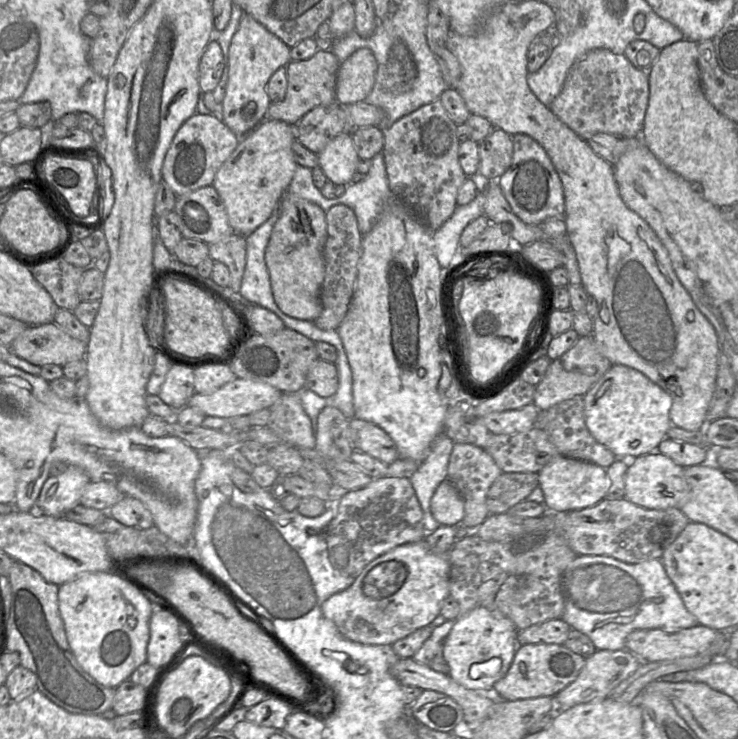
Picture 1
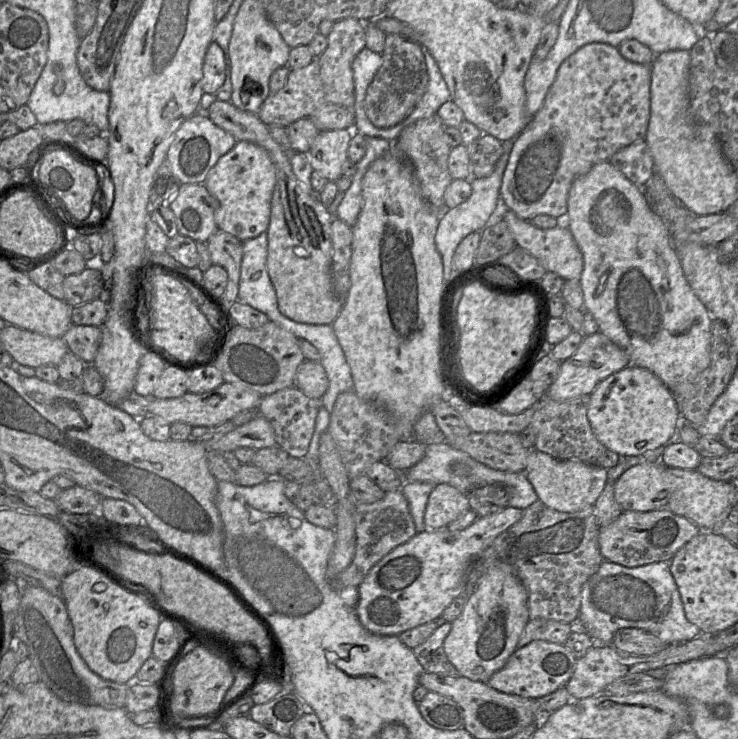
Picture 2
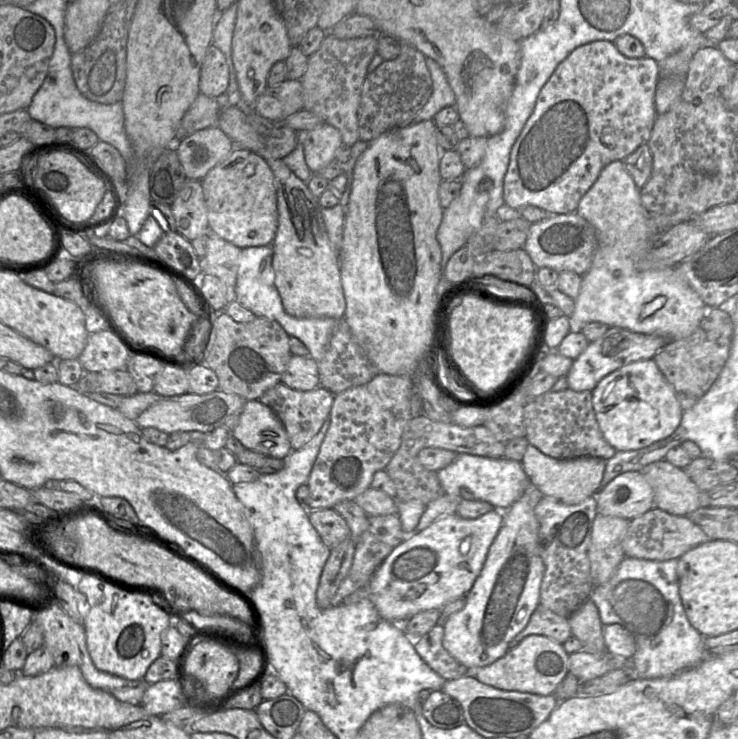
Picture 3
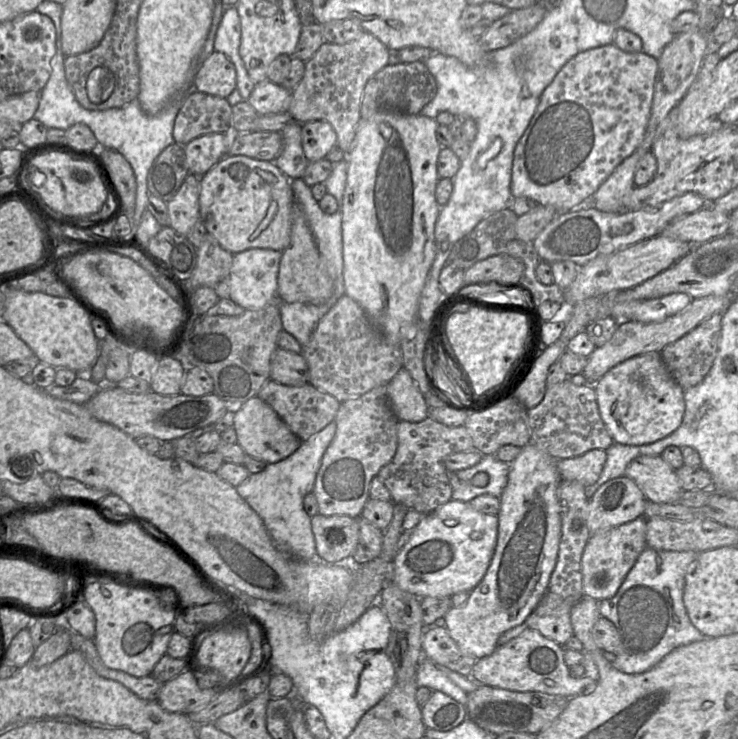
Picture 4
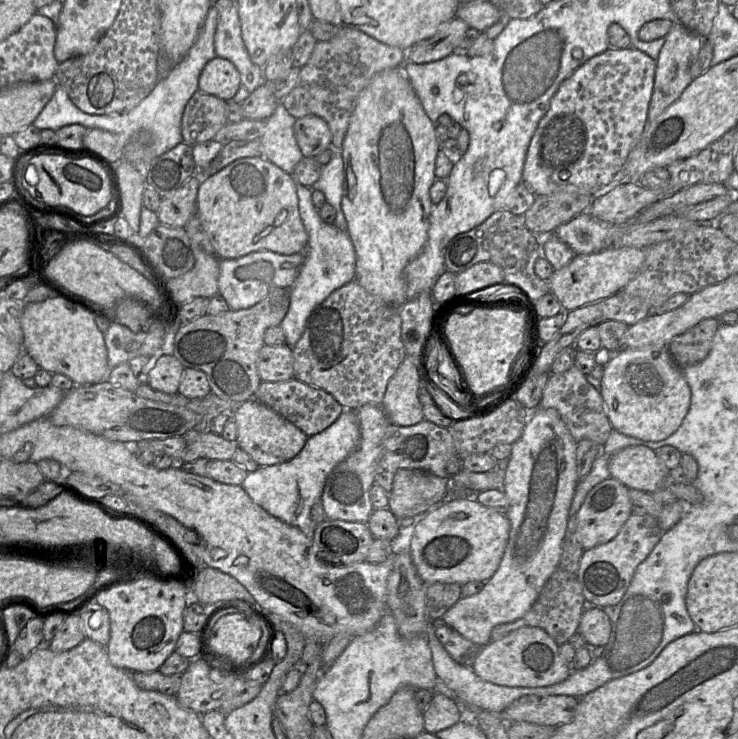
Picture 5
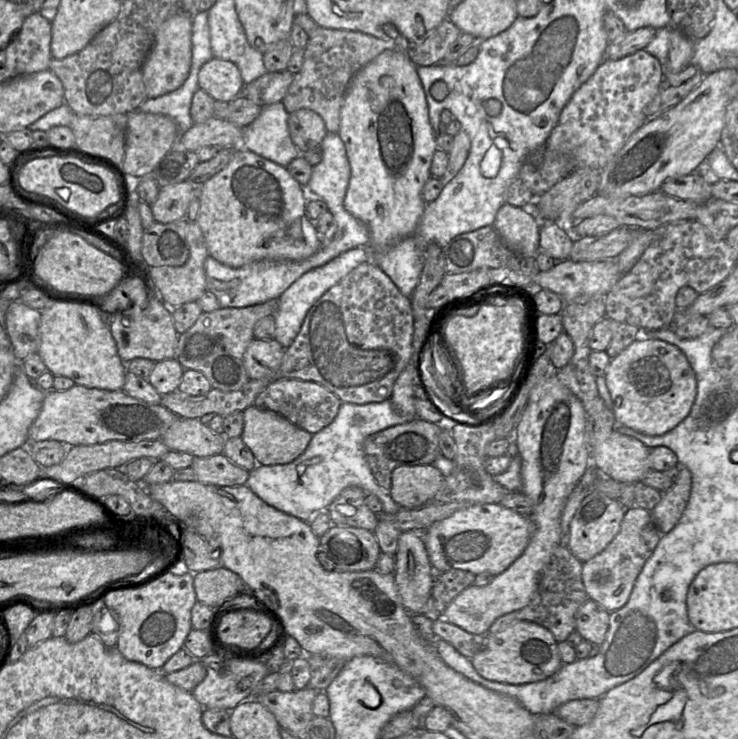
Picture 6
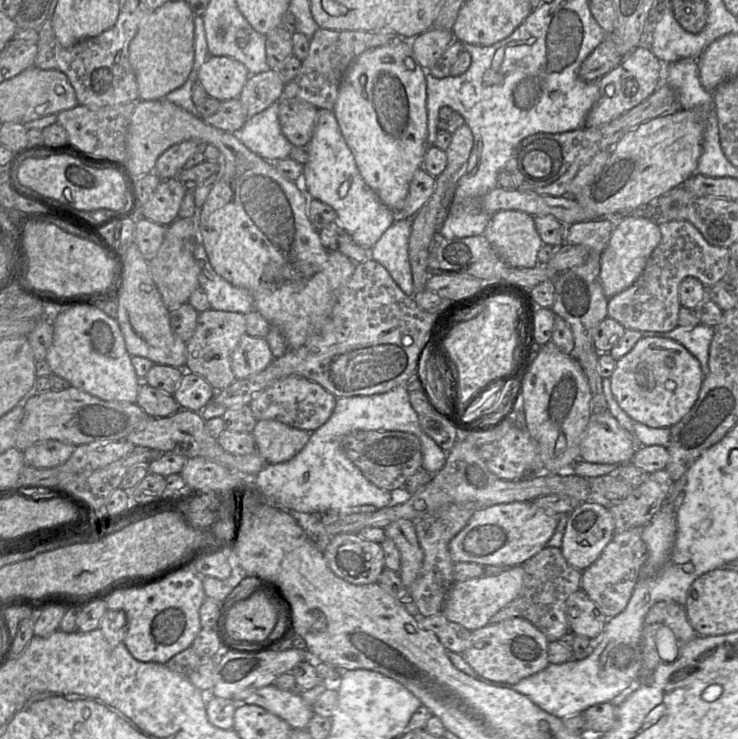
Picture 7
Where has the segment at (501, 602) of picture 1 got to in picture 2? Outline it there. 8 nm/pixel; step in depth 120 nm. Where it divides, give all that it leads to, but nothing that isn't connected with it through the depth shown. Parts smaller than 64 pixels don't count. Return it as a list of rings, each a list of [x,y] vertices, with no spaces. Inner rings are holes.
[[[537,500],[523,510],[522,518],[517,523],[501,533],[474,560],[467,574],[465,596],[469,597],[475,591],[492,566],[497,563],[506,563],[512,567],[527,591],[530,619],[542,618],[577,624],[582,588],[605,561],[599,547],[599,529],[594,505],[581,511],[560,512]]]

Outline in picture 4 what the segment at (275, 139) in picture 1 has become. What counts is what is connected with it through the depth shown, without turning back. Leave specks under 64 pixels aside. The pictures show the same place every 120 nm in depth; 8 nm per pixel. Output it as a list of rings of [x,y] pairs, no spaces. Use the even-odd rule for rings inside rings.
[[[244,155],[224,156],[200,177],[200,219],[206,230],[226,251],[236,254],[251,248],[285,250],[290,244],[291,210],[294,195],[288,179],[274,162]]]

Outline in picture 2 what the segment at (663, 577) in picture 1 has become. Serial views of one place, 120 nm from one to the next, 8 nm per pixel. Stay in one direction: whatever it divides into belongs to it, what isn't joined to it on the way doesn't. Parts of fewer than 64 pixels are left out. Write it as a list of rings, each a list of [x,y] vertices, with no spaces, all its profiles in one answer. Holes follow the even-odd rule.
[[[606,560],[603,561],[598,571],[589,578],[589,580],[584,584],[582,588],[580,614],[579,614],[578,622],[575,627],[578,627],[578,626],[582,630],[584,630],[586,633],[588,633],[596,644],[603,644],[603,645],[610,645],[614,638],[615,633],[618,630],[623,629],[623,628],[643,629],[645,631],[650,632],[657,638],[659,638],[666,645],[687,642],[698,637],[701,634],[701,630],[696,625],[689,622],[685,616],[683,603],[680,597],[680,593],[678,591],[678,587],[676,585],[676,582],[670,571],[669,562],[656,562],[656,563],[651,563],[651,564],[632,568],[632,567],[625,567],[620,564],[606,561]]]

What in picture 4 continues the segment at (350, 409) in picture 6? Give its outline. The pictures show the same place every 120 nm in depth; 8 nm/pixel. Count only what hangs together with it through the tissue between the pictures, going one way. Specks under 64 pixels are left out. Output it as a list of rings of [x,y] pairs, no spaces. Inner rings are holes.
[[[333,420],[320,432],[302,441],[292,455],[279,462],[267,464],[263,471],[251,474],[235,487],[237,493],[262,519],[276,545],[298,560],[318,559],[311,517],[304,510],[303,500],[308,493],[313,492],[322,457],[335,433],[336,423]]]

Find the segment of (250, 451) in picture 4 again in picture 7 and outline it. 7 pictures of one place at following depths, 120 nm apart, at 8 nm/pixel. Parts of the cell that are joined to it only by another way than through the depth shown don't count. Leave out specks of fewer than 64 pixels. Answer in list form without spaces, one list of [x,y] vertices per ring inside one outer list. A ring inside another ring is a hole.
[[[258,420],[252,431],[256,452],[268,464],[285,462],[308,442],[310,432],[276,420]]]

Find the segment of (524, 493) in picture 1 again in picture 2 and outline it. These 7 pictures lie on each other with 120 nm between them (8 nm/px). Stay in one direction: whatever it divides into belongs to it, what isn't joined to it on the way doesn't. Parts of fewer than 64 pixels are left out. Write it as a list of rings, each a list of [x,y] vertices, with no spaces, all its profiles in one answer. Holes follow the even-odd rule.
[[[503,482],[475,488],[467,493],[470,507],[478,517],[489,516],[509,507],[508,502],[512,495],[513,489]]]

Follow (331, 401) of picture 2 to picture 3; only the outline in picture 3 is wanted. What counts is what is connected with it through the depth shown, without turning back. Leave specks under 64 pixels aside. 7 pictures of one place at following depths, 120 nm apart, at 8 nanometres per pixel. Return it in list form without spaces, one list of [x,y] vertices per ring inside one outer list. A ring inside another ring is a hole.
[[[282,301],[279,303],[279,311],[281,315],[278,315],[278,323],[285,332],[302,341],[309,350],[309,356],[316,362],[323,359],[339,320],[333,318],[296,318],[284,310]]]

